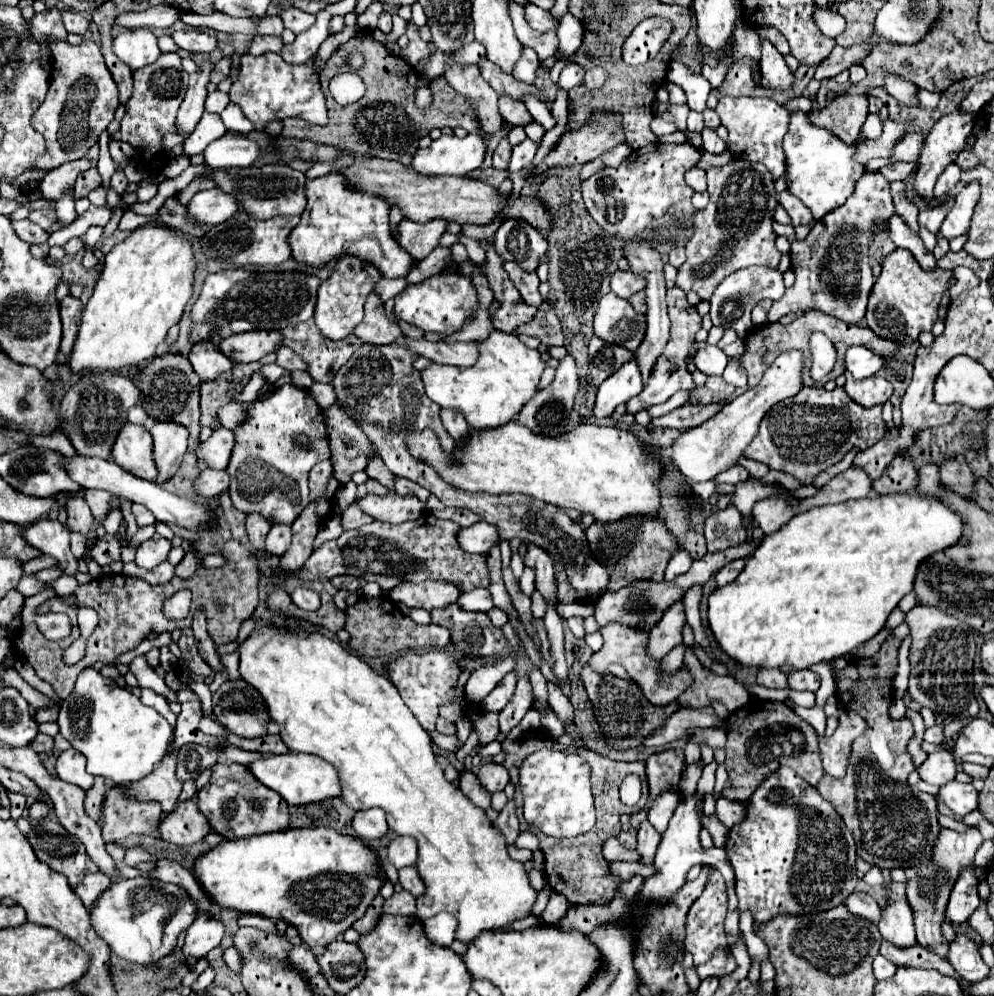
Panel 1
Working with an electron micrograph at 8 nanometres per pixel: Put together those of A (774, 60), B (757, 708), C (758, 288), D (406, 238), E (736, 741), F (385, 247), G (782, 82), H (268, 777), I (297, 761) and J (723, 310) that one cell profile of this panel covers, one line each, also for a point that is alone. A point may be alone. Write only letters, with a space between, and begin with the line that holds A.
A G
B E
C J
D
F
H I

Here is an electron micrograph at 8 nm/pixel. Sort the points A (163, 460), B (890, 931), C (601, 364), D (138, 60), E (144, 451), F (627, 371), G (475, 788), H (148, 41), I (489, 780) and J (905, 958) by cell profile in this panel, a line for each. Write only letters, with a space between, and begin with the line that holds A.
A
B
C
D H
E
F
G
I
J

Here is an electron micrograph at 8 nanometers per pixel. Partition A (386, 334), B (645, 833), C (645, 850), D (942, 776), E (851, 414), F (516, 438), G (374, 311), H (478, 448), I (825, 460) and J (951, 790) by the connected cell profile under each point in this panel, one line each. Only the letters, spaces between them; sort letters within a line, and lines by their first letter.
A G
B C
D
E I
F H
J

